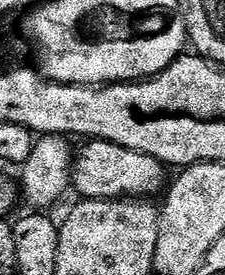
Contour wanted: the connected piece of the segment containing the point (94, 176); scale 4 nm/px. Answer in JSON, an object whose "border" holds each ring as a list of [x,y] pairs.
{"border":[[[87,139],[85,141],[86,144],[81,149],[80,147],[77,149],[76,155],[74,157],[74,167],[72,169],[72,188],[73,191],[76,193],[79,192],[79,197],[81,197],[82,200],[121,200],[123,198],[154,198],[150,196],[154,196],[163,191],[167,187],[168,184],[168,176],[166,180],[166,172],[167,169],[164,167],[164,165],[159,162],[156,158],[152,158],[148,154],[140,154],[136,150],[128,150],[124,146],[116,146],[116,142],[108,142],[107,140],[91,140]]]}

